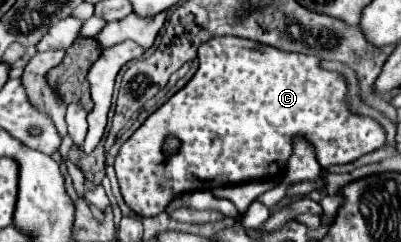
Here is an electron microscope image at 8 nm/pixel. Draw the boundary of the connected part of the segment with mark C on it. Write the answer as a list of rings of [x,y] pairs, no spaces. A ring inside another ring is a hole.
[[[216,36],[198,48],[198,60],[200,68],[194,78],[146,118],[146,122],[122,144],[114,160],[124,202],[140,216],[156,216],[174,196],[194,190],[210,190],[252,180],[276,180],[286,170],[296,136],[302,136],[310,146],[316,146],[316,160],[322,168],[352,162],[384,144],[382,126],[372,118],[356,116],[348,110],[344,102],[344,78],[336,72],[322,70],[316,56],[286,54],[244,38]],[[170,136],[180,140],[180,148],[176,154],[166,156],[162,148]]]

